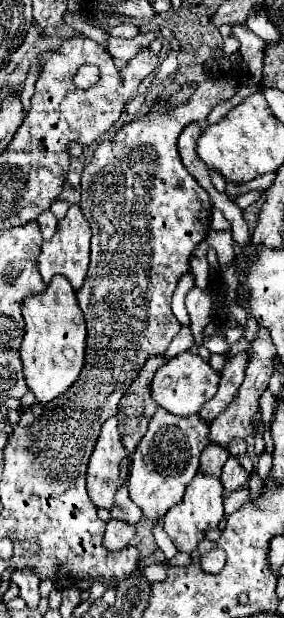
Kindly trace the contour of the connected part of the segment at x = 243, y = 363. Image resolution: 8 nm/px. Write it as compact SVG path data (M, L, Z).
M241 351L237 355L227 357L227 363L225 363L225 367L221 371L219 391L199 411L199 415L201 415L201 419L205 423L211 423L235 399L235 395L237 395L237 391L239 391L239 387L241 387L241 383L245 379L247 365L249 365L249 351Z

